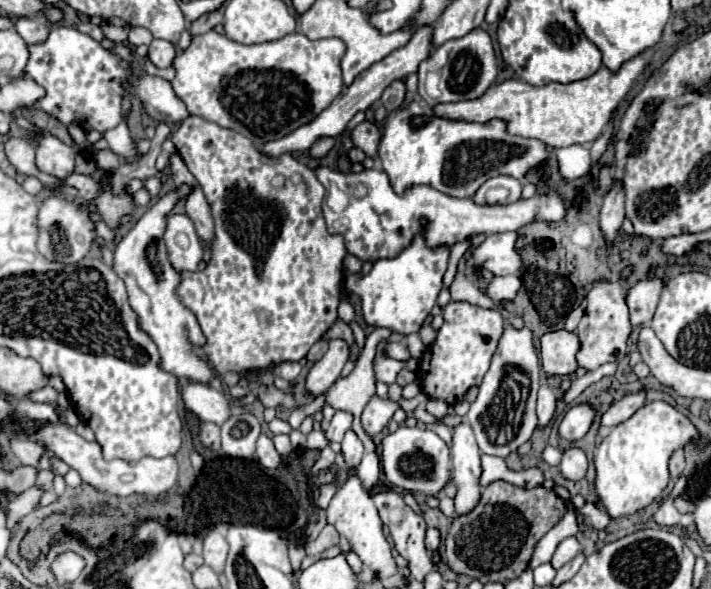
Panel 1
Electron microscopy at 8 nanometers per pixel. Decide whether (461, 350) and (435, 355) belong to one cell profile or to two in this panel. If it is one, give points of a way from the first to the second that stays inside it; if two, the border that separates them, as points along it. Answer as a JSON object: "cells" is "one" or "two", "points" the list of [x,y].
{"cells":"one","points":[[448,348]]}

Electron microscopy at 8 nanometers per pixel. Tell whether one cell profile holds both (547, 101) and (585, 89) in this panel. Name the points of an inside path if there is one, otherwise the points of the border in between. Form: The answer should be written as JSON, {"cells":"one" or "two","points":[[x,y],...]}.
{"cells":"one","points":[[569,100]]}

